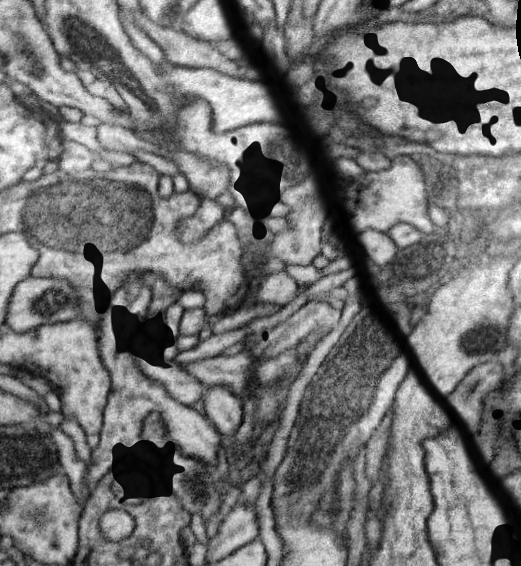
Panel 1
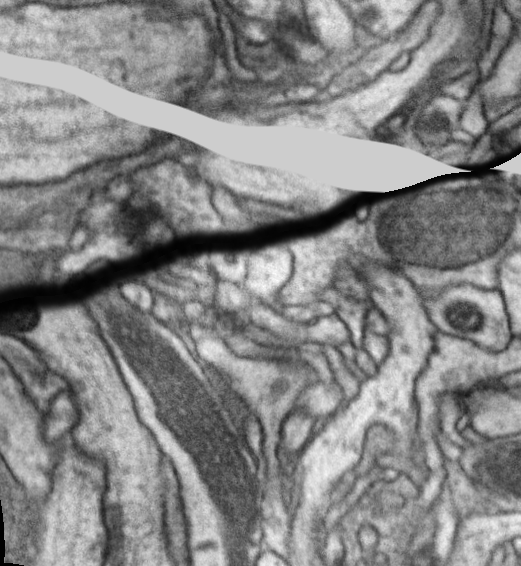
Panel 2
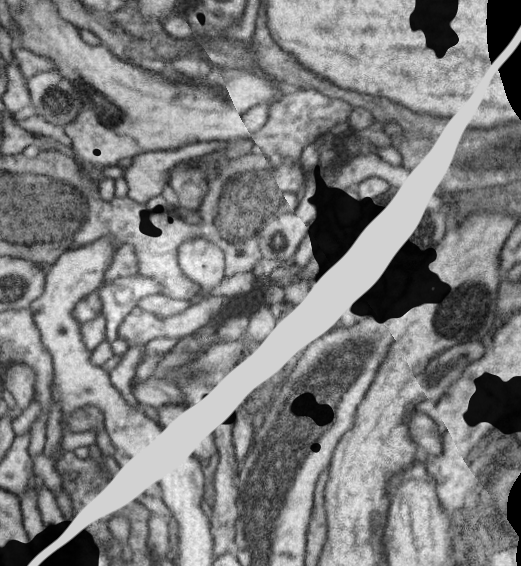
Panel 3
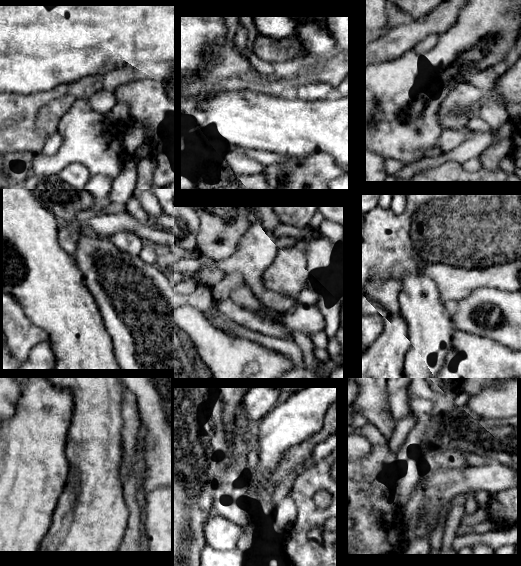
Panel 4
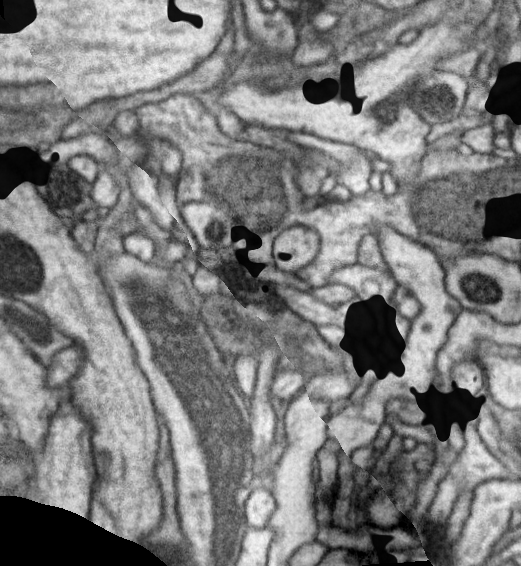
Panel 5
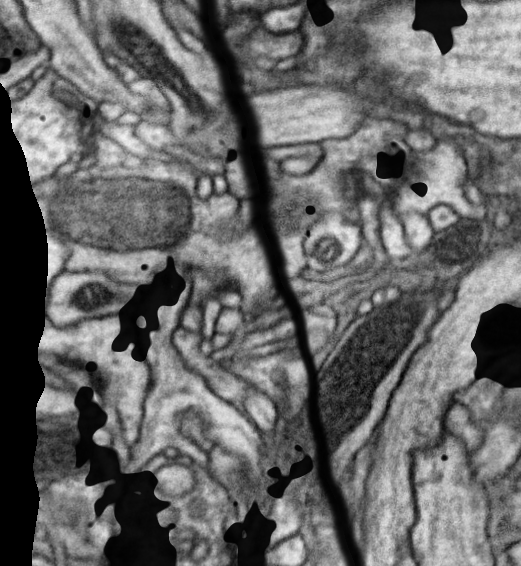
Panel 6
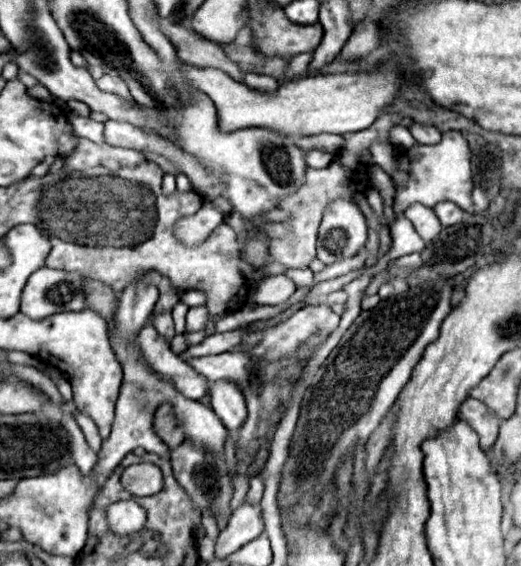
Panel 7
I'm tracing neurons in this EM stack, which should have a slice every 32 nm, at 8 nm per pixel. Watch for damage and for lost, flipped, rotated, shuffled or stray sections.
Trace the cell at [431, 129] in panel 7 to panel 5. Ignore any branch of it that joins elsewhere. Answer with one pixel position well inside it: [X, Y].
[125, 124]

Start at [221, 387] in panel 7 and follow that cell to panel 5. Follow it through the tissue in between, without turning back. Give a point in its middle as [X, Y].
[284, 385]

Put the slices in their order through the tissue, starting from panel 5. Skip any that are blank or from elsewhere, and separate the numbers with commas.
5, 3, 2, 4, 6, 1, 7

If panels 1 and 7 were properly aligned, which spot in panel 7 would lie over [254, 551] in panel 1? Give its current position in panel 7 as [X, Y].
[260, 546]

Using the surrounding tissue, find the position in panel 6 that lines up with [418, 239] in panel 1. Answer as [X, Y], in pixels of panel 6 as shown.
[454, 223]

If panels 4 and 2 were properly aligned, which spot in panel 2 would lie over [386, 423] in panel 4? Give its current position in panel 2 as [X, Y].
[418, 474]

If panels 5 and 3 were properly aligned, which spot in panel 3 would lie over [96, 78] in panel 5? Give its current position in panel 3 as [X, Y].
[396, 79]

